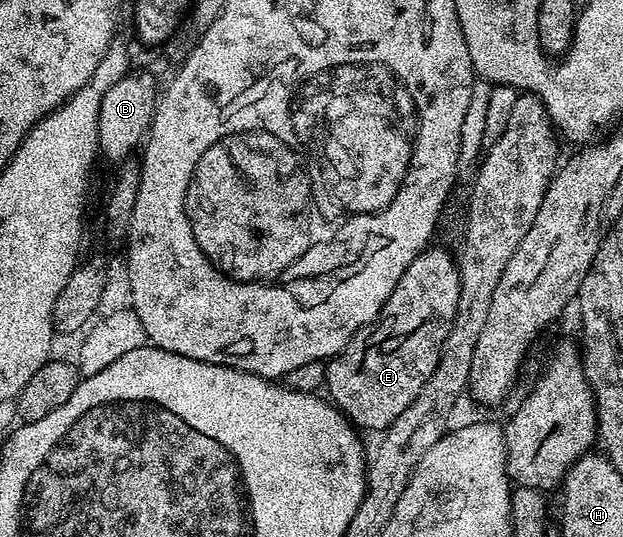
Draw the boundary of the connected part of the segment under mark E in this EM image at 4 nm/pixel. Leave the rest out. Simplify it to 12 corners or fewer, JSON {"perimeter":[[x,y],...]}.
{"perimeter":[[420,252],[328,361],[328,399],[388,428],[435,374],[461,279]]}

